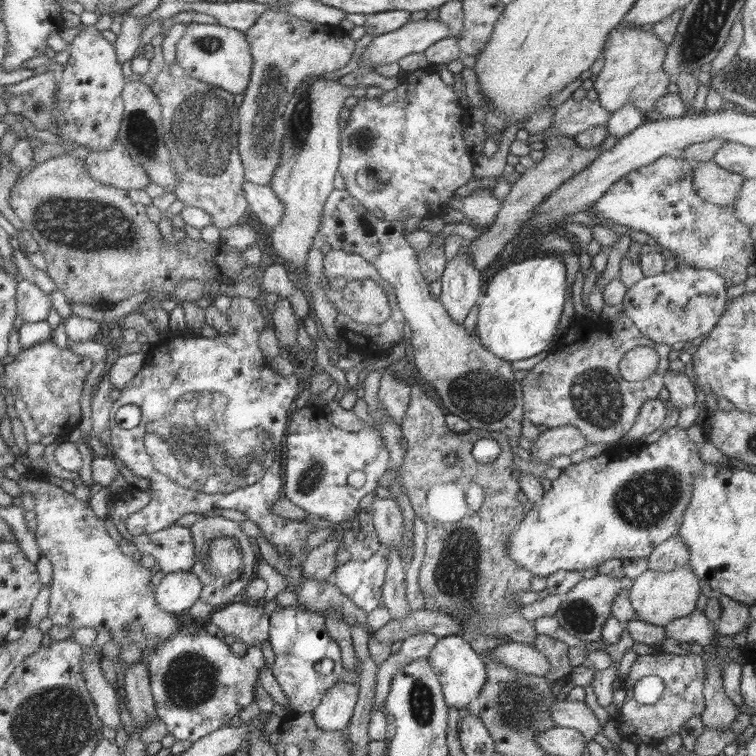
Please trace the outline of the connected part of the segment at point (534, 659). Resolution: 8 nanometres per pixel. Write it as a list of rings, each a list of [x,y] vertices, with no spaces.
[[[520,642],[504,643],[491,650],[497,662],[504,662],[523,674],[543,677],[552,668],[552,663],[534,645],[526,646]]]

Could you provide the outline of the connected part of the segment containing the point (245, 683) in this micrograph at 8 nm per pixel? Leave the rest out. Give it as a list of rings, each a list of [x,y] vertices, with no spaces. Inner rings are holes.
[[[200,623],[198,631],[193,634],[187,626],[183,626],[180,632],[174,633],[169,640],[154,649],[146,663],[156,715],[166,724],[176,741],[187,740],[193,744],[226,727],[240,710],[244,712],[244,708],[254,700],[254,686],[258,682],[258,675],[266,666],[262,651],[258,648],[250,650],[242,658],[234,656],[228,644],[224,644],[216,636],[210,636],[205,631],[204,624]]]

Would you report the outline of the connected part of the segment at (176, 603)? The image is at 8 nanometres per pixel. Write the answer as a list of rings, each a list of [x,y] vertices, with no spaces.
[[[191,571],[169,572],[158,584],[157,605],[172,613],[186,613],[200,598],[202,583]]]

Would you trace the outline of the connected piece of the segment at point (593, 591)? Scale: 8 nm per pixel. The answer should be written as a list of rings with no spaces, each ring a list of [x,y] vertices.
[[[598,574],[592,578],[583,578],[572,590],[567,592],[566,600],[561,602],[554,617],[560,626],[586,643],[599,641],[604,636],[605,622],[613,616],[612,606],[621,590],[630,590],[633,580],[626,575],[612,578],[609,575]]]

